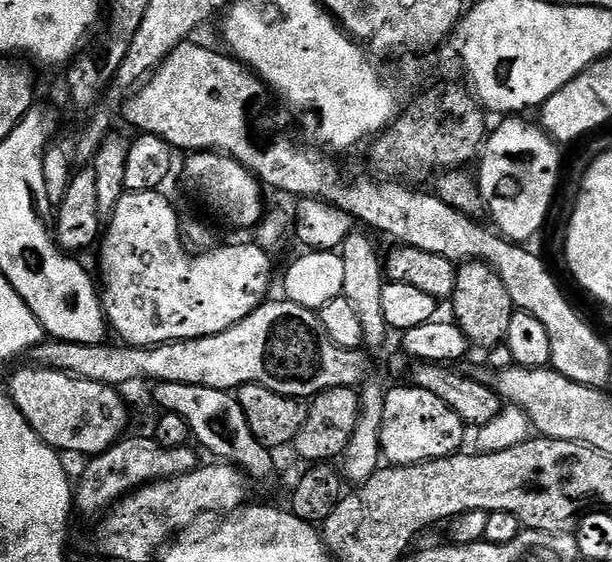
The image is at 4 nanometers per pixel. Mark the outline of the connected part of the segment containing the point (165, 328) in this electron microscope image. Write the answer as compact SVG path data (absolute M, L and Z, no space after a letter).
M126 191L108 218L99 243L100 284L103 286L103 304L108 324L112 332L114 329L121 336L118 338L124 344L134 347L166 345L168 341L194 341L227 331L265 304L270 296L269 284L273 281L270 250L256 243L221 243L208 251L190 251L183 240L182 218L177 218L172 203L163 194L161 191Z

